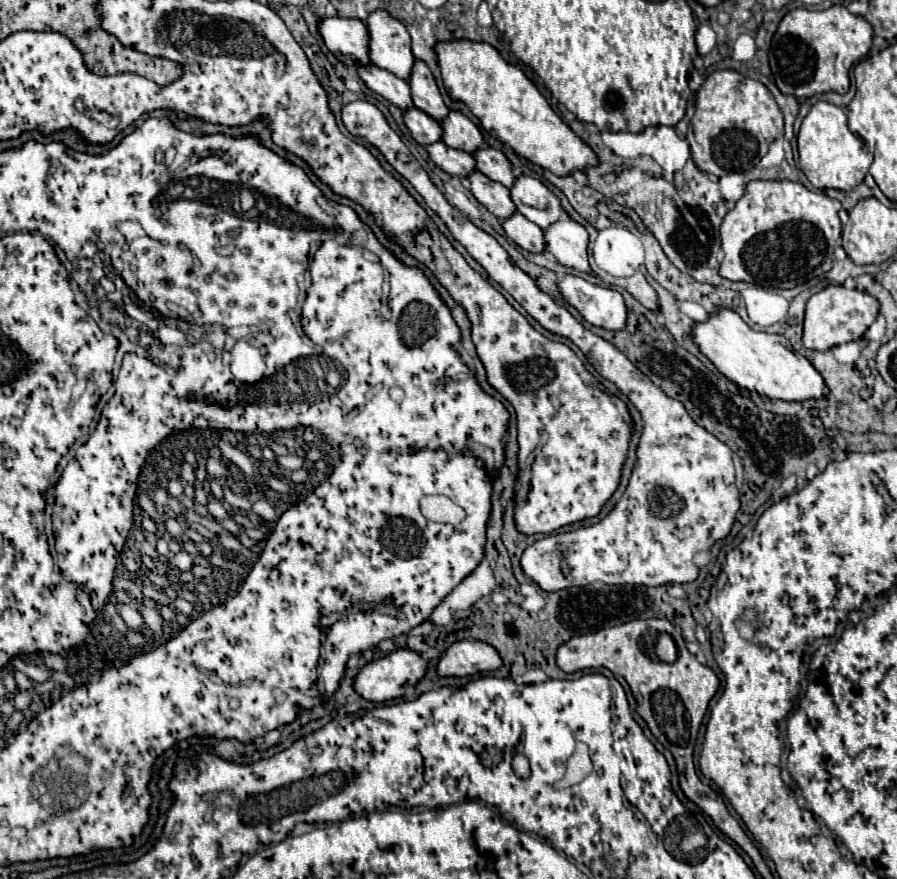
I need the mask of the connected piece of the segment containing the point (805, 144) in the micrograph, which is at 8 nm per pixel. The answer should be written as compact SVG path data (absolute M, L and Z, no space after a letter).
M817 101L811 107L809 115L803 119L801 129L797 133L797 149L801 171L817 189L831 187L839 191L851 191L863 181L873 161L873 155L865 149L865 143L849 131L847 115L843 113L843 109L827 101Z

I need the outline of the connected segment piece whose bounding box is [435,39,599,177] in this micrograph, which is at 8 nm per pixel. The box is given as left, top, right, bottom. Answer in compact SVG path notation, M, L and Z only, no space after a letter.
M463 39L437 43L435 51L449 95L457 101L463 101L481 121L483 129L493 133L493 137L497 137L501 143L511 145L517 155L559 177L599 165L595 151L581 141L561 121L561 117L553 113L539 89L523 75L519 67L509 65L495 47L489 43L473 43Z

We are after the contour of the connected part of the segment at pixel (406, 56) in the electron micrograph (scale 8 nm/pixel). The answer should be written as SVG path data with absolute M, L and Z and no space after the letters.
M383 9L373 11L365 25L369 31L371 63L407 81L415 57L411 53L411 37L405 25Z

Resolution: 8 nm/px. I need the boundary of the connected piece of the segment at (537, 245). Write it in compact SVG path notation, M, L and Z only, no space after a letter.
M513 213L511 217L501 221L501 227L509 239L513 239L521 249L533 251L533 253L545 253L545 241L543 231L529 219L525 219L519 213Z

